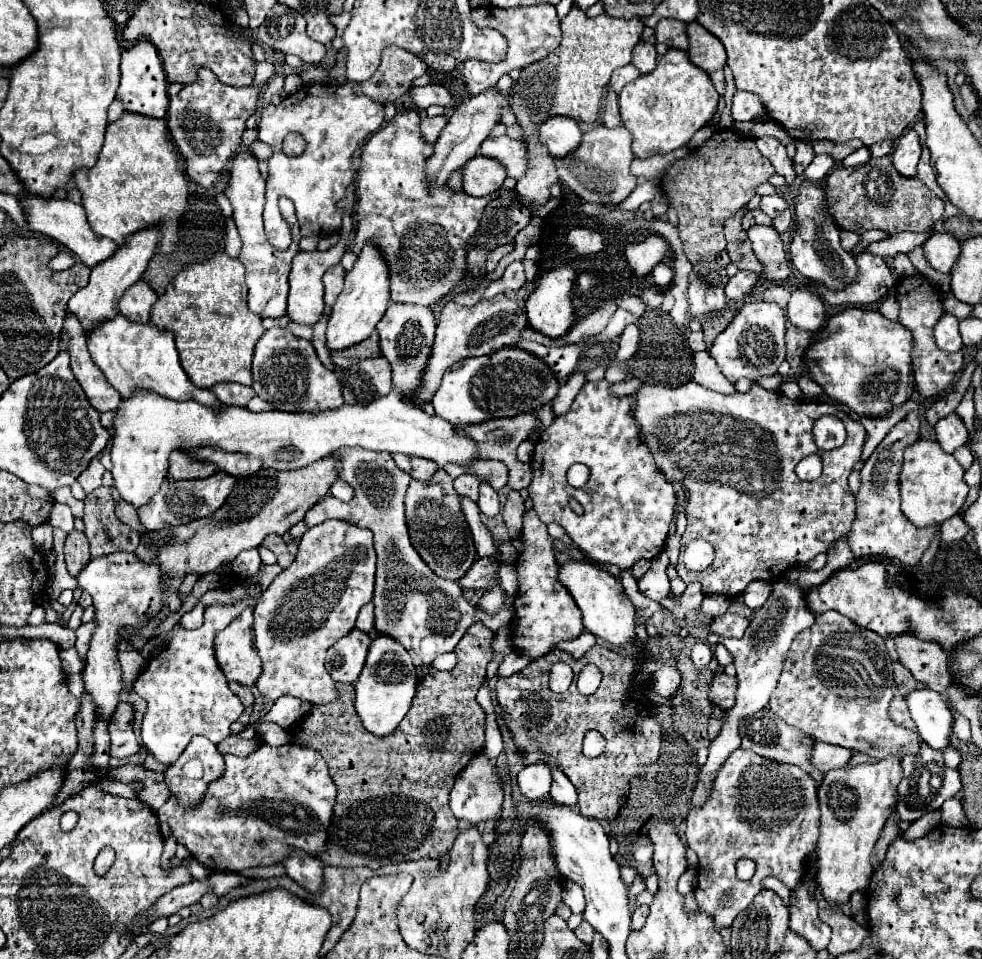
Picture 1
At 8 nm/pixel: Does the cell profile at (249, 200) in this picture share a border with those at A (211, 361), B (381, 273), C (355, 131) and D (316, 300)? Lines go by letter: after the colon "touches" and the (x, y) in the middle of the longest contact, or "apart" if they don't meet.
A: touches (247, 289)
B: apart
C: touches (264, 229)
D: touches (287, 283)

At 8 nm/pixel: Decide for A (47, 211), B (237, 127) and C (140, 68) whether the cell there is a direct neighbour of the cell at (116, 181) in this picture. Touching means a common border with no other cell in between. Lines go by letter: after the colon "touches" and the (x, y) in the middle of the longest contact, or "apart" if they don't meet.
A: touches (94, 230)
B: touches (177, 149)
C: touches (143, 114)

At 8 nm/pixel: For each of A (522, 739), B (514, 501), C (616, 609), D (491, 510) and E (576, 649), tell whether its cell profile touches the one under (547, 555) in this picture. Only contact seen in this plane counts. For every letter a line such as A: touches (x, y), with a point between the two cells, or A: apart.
A: touches (543, 655)
B: touches (522, 523)
C: touches (572, 597)
D: apart
E: touches (576, 637)

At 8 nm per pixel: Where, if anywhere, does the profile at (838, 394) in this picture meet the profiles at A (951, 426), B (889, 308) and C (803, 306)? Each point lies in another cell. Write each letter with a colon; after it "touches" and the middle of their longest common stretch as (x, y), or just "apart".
A: apart
B: touches (885, 316)
C: touches (821, 328)

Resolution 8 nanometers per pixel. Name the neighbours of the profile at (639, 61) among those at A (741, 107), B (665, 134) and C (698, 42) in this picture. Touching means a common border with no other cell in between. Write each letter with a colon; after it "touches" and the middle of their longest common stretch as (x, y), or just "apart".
A: apart
B: touches (654, 67)
C: apart

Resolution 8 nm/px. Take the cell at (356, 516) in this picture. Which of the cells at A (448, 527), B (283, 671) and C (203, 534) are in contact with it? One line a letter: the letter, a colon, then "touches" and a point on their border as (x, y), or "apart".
A: touches (414, 546)
B: touches (373, 544)
C: touches (335, 465)

